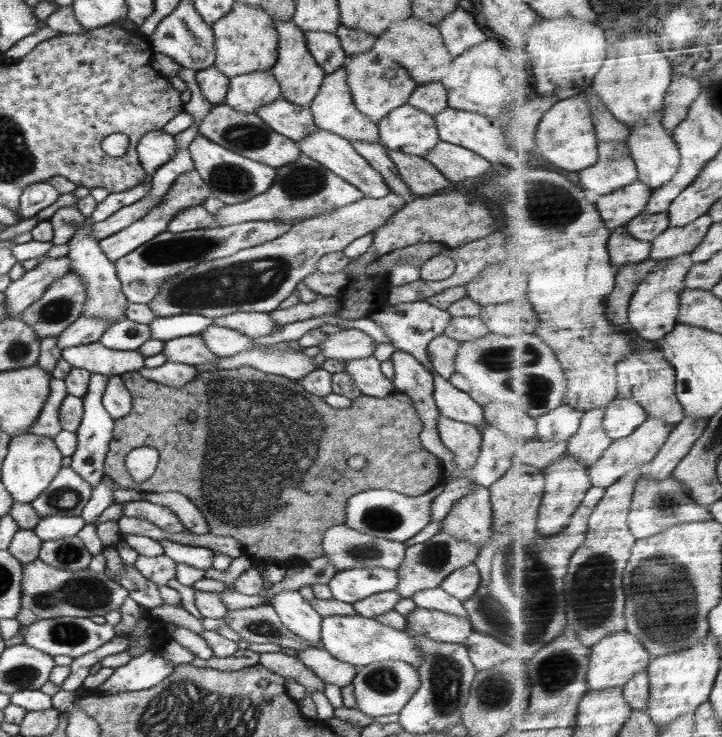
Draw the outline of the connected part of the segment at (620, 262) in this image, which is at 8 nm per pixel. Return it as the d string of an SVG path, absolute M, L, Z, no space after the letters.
M626 226L614 231L609 249L614 266L621 270L628 265L638 265L651 259L653 243L636 239L630 235L630 230Z

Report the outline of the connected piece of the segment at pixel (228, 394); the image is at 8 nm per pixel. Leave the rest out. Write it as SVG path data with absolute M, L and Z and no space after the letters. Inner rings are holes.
M248 366L229 370L202 371L196 375L192 382L180 388L172 388L165 384L148 380L140 376L138 371L126 372L122 375L122 380L124 386L130 391L132 406L127 415L114 420L113 437L103 466L105 476L109 476L122 488L132 488L138 492L180 492L184 494L205 516L210 533L218 536L231 536L238 540L254 563L274 559L276 562L287 566L294 560L309 561L324 555L322 546L324 533L334 525L345 524L346 506L348 506L348 500L352 498L353 494L370 489L390 489L406 496L420 496L444 481L445 474L441 460L431 452L428 452L419 439L423 424L416 409L413 407L412 399L407 394L398 391L388 394L384 398L374 398L373 396L361 394L358 398L351 400L351 405L348 408L337 409L326 404L323 397L310 394L310 392L304 390L300 381L266 374ZM190 412L196 412L198 422L196 420L188 421ZM141 446L155 448L159 452L159 463L154 474L148 480L138 484L130 476L125 465L125 458L133 448ZM360 454L366 458L366 466L362 467L362 470L350 470L346 466L346 458L360 456Z

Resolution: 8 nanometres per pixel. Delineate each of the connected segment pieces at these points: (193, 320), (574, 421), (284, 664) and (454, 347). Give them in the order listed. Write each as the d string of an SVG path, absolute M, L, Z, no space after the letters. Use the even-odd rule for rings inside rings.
M199 314L156 317L150 324L152 336L156 340L172 340L181 336L203 335L213 326L213 319Z
M569 404L559 406L538 419L539 437L542 439L568 440L580 430L586 412Z
M264 652L259 654L259 663L268 670L283 676L297 680L311 696L310 692L324 691L324 681L318 678L314 672L295 656L288 656L284 652Z
M438 335L431 340L427 346L427 354L434 374L449 380L455 374L455 357L459 347L459 342L449 336Z

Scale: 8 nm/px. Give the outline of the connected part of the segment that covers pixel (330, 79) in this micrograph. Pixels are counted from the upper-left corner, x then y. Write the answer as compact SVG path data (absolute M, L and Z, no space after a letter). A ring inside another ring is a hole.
M342 66L323 78L319 91L315 94L314 100L309 107L313 114L314 124L349 141L381 142L377 124L355 107L346 82L346 75L346 69Z

